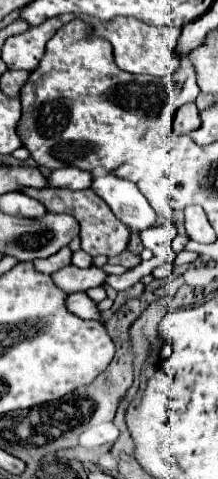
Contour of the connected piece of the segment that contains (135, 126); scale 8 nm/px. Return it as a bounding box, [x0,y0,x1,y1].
[16,19,200,171]

